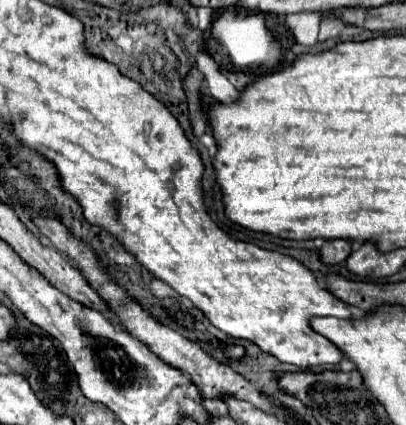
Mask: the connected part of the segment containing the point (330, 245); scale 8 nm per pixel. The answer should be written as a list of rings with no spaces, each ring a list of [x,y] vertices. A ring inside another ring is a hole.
[[[331,239],[325,241],[321,247],[321,261],[323,263],[341,263],[351,253],[351,241],[345,239]]]

